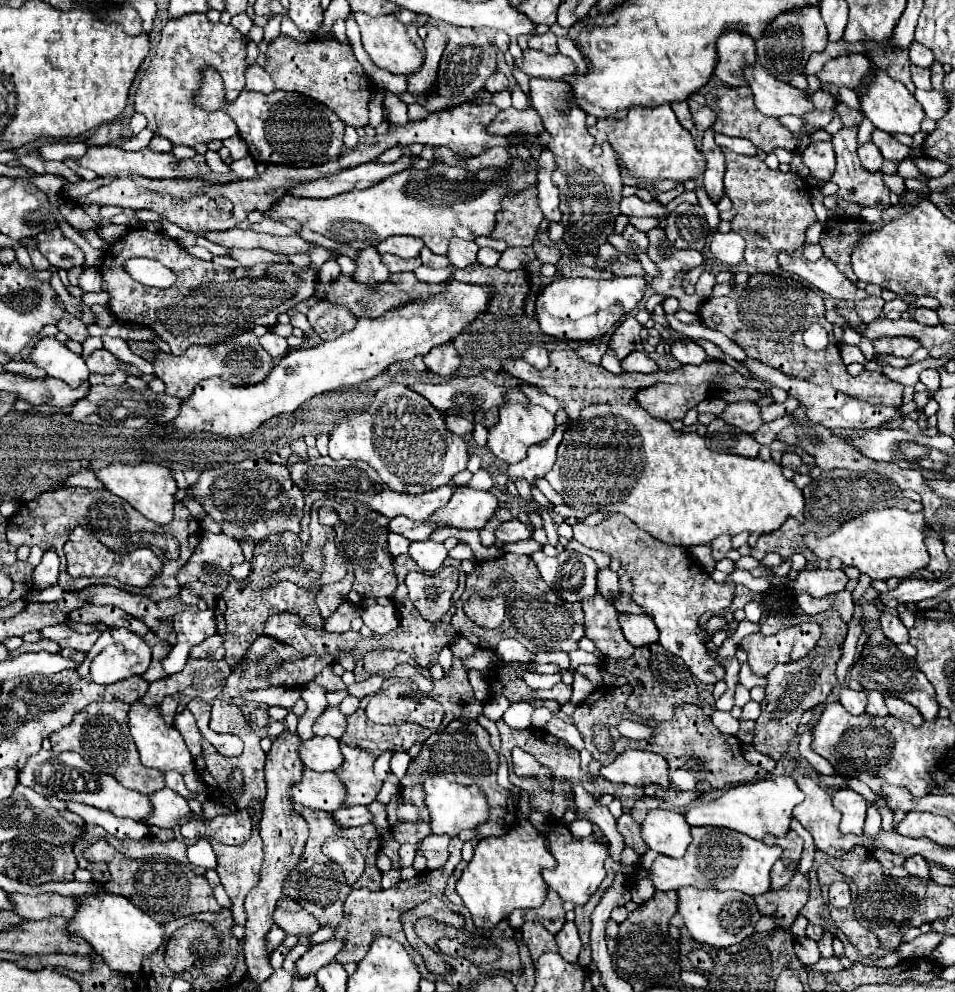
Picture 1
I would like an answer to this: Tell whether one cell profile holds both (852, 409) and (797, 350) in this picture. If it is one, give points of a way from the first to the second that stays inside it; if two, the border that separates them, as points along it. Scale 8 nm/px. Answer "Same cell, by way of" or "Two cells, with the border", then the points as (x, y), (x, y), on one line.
Two cells, with the border (778, 370), (785, 375), (796, 377), (815, 385), (833, 386), (838, 392), (843, 392), (857, 399), (864, 399), (873, 405), (880, 405)

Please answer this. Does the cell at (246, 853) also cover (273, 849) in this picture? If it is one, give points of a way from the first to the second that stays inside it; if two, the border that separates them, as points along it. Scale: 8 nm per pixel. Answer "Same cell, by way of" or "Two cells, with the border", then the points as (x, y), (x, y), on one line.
Two cells, with the border (245, 925), (247, 920), (245, 899), (248, 892), (260, 881), (260, 870), (264, 861), (263, 842), (259, 833), (262, 804)

